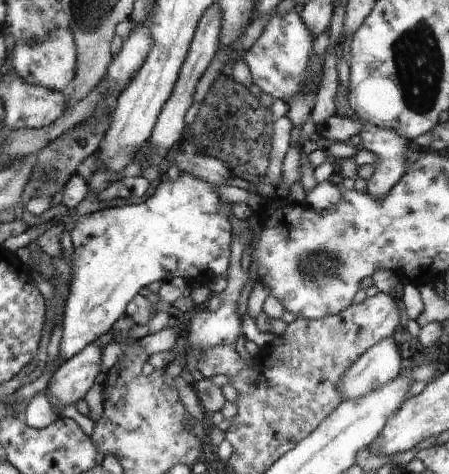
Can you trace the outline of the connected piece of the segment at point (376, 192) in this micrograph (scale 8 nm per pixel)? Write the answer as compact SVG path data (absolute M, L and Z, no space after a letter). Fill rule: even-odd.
M354 110L353 114L354 118L351 119L357 119L362 126L358 132L362 140L359 149L364 148L376 156L373 164L376 170L367 180L367 192L375 199L381 199L405 176L408 160L406 152L414 146L393 129L362 121Z

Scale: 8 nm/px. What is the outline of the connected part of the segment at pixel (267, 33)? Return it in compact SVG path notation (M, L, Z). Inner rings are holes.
M272 14L265 22L259 38L252 48L243 54L243 60L248 66L253 84L258 86L263 94L268 94L277 100L288 103L296 94L302 93L311 70L313 44L319 41L311 33L301 14Z

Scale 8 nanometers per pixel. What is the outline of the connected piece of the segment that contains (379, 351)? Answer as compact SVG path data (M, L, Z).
M392 337L365 351L339 383L342 401L365 396L399 376L407 355Z

